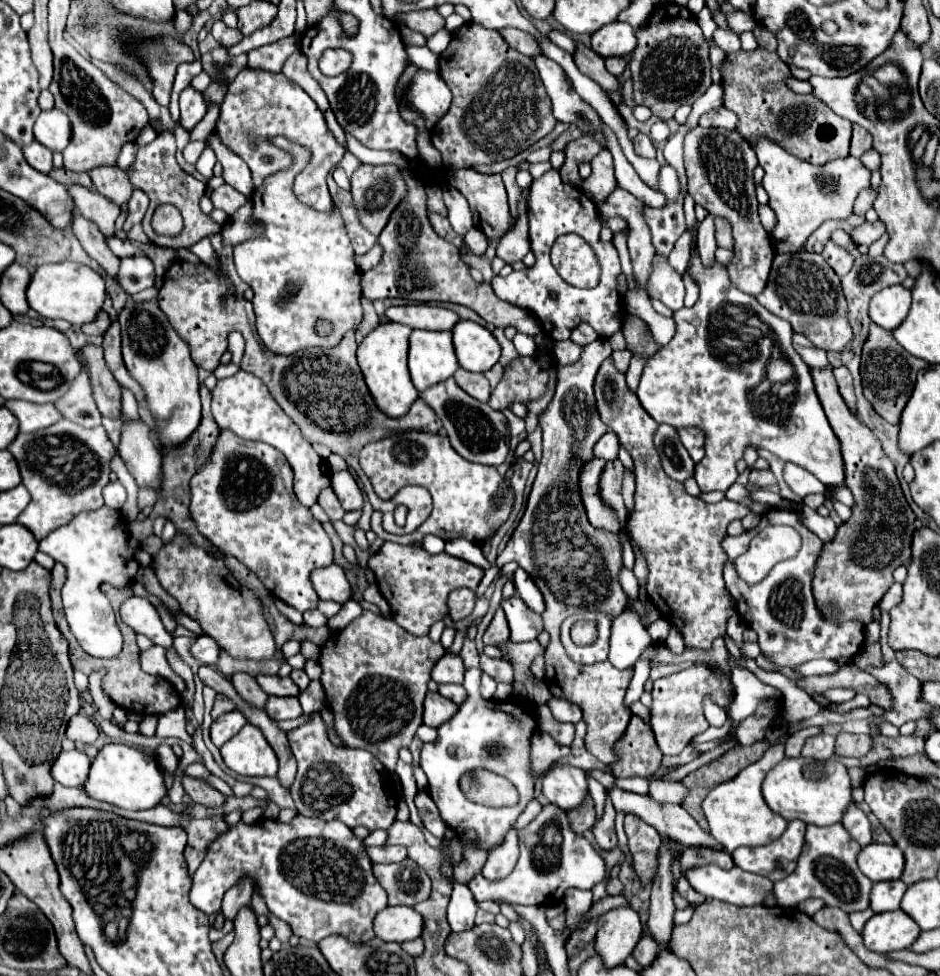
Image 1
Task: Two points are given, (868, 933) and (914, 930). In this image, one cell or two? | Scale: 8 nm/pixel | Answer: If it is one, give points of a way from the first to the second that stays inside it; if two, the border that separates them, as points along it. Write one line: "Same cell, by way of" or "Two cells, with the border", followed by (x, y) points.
Same cell, by way of (890, 932), (914, 929)

